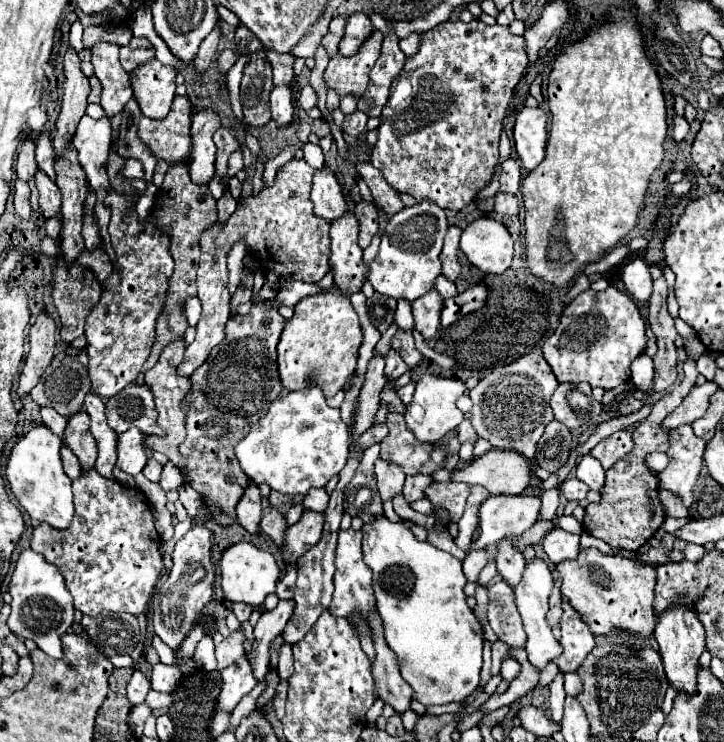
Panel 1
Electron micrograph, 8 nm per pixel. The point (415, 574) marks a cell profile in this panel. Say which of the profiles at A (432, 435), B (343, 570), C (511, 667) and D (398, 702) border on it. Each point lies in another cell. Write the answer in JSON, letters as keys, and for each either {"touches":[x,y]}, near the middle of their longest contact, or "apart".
{"A":"apart","B":{"touches":[370,569]},"C":"apart","D":{"touches":[394,655]}}

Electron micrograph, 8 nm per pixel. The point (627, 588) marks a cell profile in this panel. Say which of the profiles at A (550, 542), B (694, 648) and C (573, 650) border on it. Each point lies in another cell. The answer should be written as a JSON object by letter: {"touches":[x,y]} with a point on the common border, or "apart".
{"A":{"touches":[569,559]},"B":{"touches":[655,624]},"C":{"touches":[581,618]}}

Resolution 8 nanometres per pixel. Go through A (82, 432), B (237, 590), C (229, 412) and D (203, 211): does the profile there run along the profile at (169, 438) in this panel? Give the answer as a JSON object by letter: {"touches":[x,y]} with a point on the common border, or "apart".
{"A":"apart","B":"apart","C":{"touches":[184,439]},"D":{"touches":[162,351]}}

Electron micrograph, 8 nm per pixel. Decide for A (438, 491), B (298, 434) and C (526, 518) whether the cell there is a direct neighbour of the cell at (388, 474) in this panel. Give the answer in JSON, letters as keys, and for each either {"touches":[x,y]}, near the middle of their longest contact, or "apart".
{"A":"apart","B":"apart","C":"apart"}

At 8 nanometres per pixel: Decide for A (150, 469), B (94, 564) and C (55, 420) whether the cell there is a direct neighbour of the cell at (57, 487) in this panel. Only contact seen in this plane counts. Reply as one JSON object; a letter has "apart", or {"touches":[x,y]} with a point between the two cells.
{"A":"apart","B":{"touches":[72,517]},"C":{"touches":[51,431]}}

